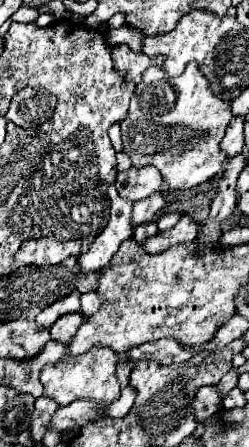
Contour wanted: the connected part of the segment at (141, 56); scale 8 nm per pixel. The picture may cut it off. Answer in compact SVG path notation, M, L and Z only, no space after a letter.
M118 45L114 51L112 51L112 59L114 59L114 65L116 65L116 71L124 71L128 77L128 81L134 81L138 83L142 79L142 73L150 67L150 65L164 65L164 59L162 55L156 55L156 57L148 57L146 53L134 53L128 45Z

